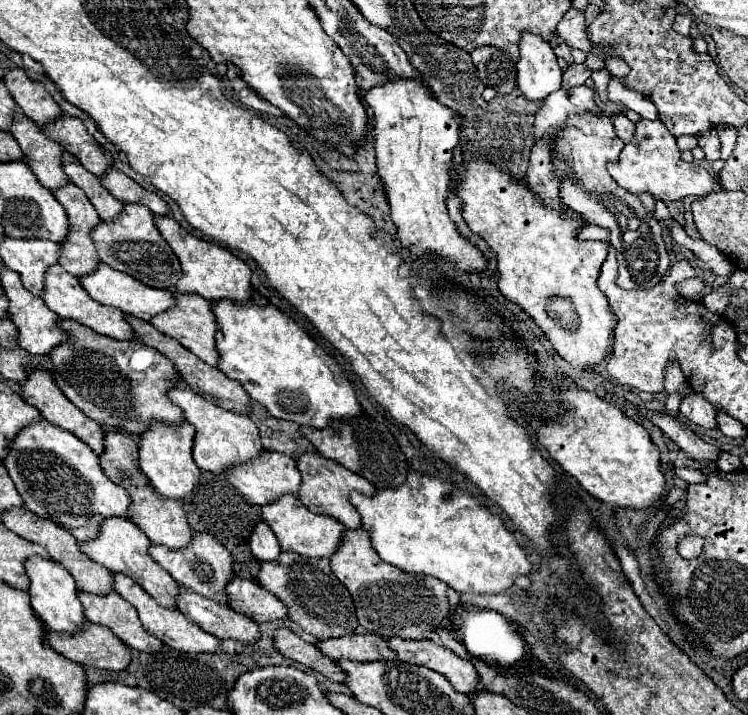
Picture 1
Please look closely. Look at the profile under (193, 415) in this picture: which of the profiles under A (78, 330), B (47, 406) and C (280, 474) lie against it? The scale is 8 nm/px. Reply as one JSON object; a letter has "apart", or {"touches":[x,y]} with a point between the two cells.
{"A":{"touches":[175,403]},"B":"apart","C":{"touches":[242,463]}}

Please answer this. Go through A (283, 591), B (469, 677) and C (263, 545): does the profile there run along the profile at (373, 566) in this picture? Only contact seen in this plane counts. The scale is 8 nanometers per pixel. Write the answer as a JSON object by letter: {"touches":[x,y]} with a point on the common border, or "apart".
{"A":{"touches":[345,588]},"B":{"touches":[407,639]},"C":"apart"}

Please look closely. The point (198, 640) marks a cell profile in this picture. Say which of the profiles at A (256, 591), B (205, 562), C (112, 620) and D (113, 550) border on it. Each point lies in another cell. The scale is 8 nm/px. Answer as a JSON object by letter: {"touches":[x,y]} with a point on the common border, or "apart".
{"A":"apart","B":"apart","C":{"touches":[139,617]},"D":{"touches":[145,590]}}

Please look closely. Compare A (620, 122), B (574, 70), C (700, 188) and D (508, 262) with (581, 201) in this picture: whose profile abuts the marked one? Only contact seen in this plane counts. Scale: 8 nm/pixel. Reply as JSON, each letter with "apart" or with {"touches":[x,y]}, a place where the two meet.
{"A":{"touches":[615,131]},"B":{"touches":[572,86]},"C":{"touches":[621,185]},"D":{"touches":[576,213]}}

